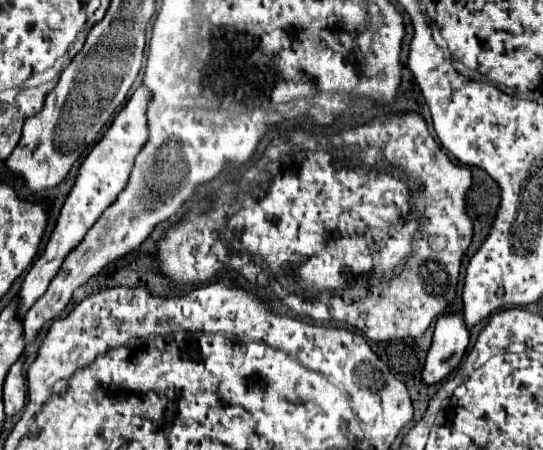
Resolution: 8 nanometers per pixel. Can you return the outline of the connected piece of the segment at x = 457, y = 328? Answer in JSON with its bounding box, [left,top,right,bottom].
[422,312,470,384]

